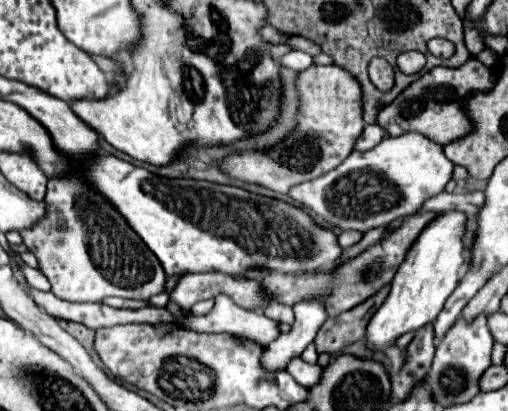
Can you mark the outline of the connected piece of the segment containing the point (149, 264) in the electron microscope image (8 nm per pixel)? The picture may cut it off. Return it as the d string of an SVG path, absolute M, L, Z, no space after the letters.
M70 164L68 174L60 178L48 180L48 192L44 202L48 204L48 216L34 224L32 228L20 230L22 244L36 256L40 272L48 278L52 286L52 294L60 300L68 302L102 302L108 296L122 296L122 298L138 298L148 300L160 292L164 292L166 274L158 262L158 258L150 252L150 248L128 228L128 222L100 192L96 192L82 174L82 166Z

